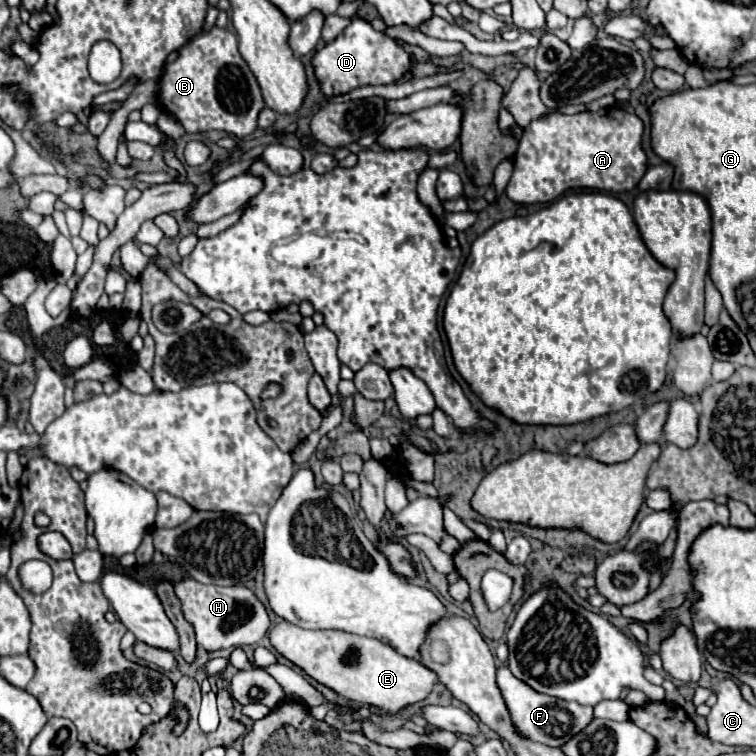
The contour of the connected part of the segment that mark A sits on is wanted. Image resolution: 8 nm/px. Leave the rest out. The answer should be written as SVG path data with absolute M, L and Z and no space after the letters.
M606 107L598 113L552 113L544 119L534 119L520 137L506 195L514 203L532 205L550 203L568 189L598 189L608 193L632 191L646 173L642 131L642 121L634 113L618 107Z

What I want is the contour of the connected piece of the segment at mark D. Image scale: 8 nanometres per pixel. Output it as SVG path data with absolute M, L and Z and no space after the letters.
M356 19L342 31L342 35L316 51L310 63L320 83L320 91L324 95L338 95L362 85L388 85L398 81L408 71L408 53L396 39L378 33L368 21Z

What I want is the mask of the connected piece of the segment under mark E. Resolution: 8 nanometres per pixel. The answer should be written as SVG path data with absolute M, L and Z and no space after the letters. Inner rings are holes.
M286 621L274 625L268 637L278 653L308 673L314 681L330 687L340 699L378 707L384 715L396 715L408 705L422 703L438 683L438 675L432 669L424 667L420 661L400 655L378 639L366 639L336 629L310 631ZM346 651L356 651L356 665L342 663L342 655L346 655Z

